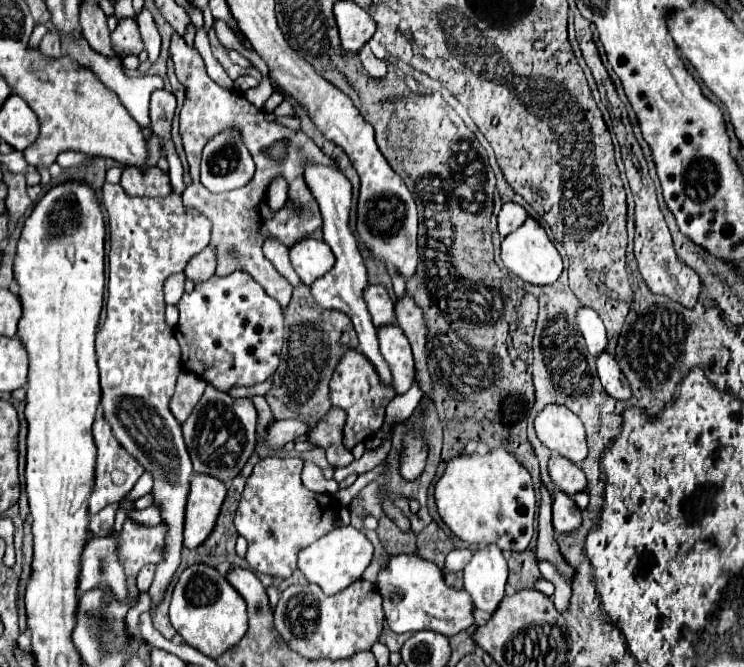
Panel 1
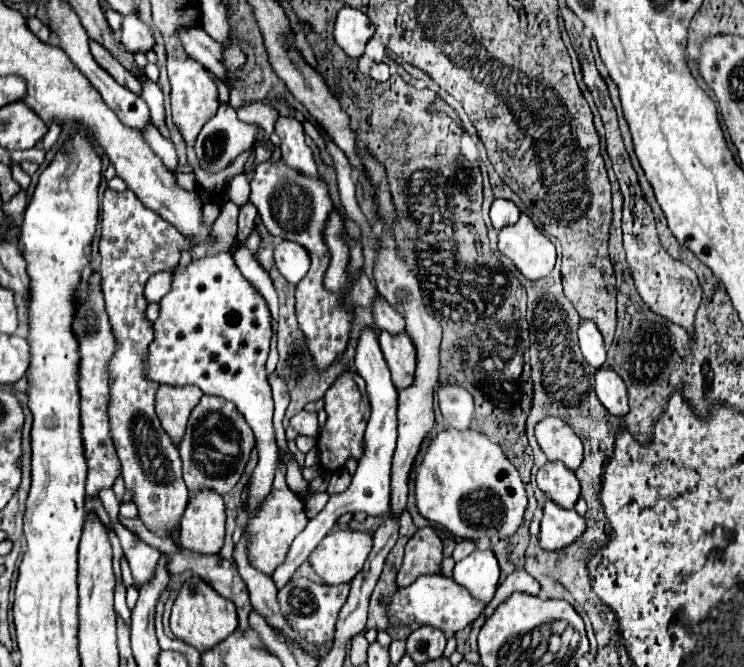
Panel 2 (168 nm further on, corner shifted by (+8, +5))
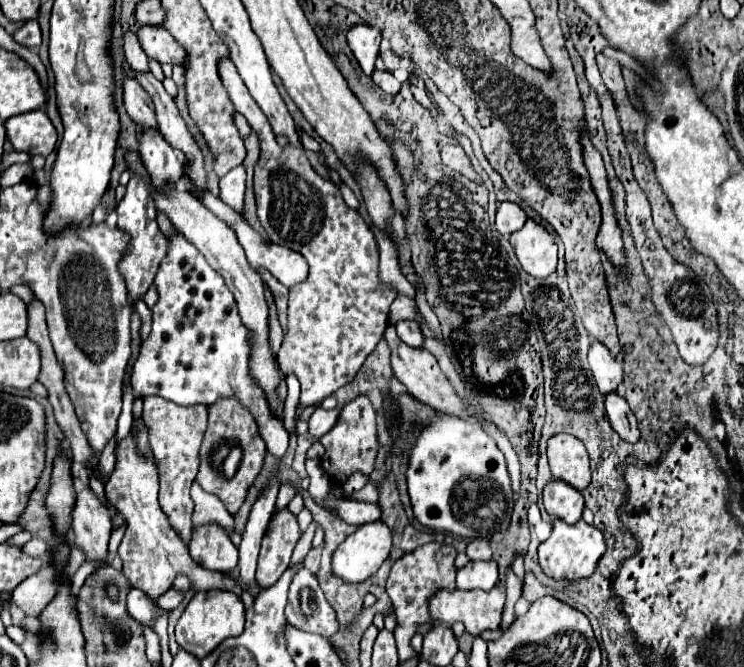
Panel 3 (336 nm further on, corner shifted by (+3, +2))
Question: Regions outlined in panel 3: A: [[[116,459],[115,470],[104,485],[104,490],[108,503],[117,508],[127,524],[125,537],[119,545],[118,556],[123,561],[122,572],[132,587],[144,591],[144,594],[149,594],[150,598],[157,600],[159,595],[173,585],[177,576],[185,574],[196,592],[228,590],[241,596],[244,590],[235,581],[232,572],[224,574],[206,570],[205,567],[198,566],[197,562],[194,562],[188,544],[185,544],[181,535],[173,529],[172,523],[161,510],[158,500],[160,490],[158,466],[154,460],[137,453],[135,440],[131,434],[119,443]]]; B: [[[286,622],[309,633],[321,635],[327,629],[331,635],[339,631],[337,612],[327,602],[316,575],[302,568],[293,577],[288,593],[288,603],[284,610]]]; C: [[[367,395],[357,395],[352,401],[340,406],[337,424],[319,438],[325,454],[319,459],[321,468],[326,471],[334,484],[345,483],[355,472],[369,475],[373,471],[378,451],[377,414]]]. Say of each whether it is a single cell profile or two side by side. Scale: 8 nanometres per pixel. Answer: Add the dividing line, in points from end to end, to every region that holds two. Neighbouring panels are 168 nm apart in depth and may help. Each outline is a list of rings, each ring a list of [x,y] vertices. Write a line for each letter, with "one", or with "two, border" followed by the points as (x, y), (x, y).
A: one
B: one
C: one

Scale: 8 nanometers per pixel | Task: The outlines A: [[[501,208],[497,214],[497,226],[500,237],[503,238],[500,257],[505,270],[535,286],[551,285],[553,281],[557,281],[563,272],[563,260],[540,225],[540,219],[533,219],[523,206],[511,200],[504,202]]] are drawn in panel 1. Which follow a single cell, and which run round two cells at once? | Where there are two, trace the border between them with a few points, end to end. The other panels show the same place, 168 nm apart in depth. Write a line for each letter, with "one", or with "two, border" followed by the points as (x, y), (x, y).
A: two, border (529, 216), (515, 229), (502, 237)

